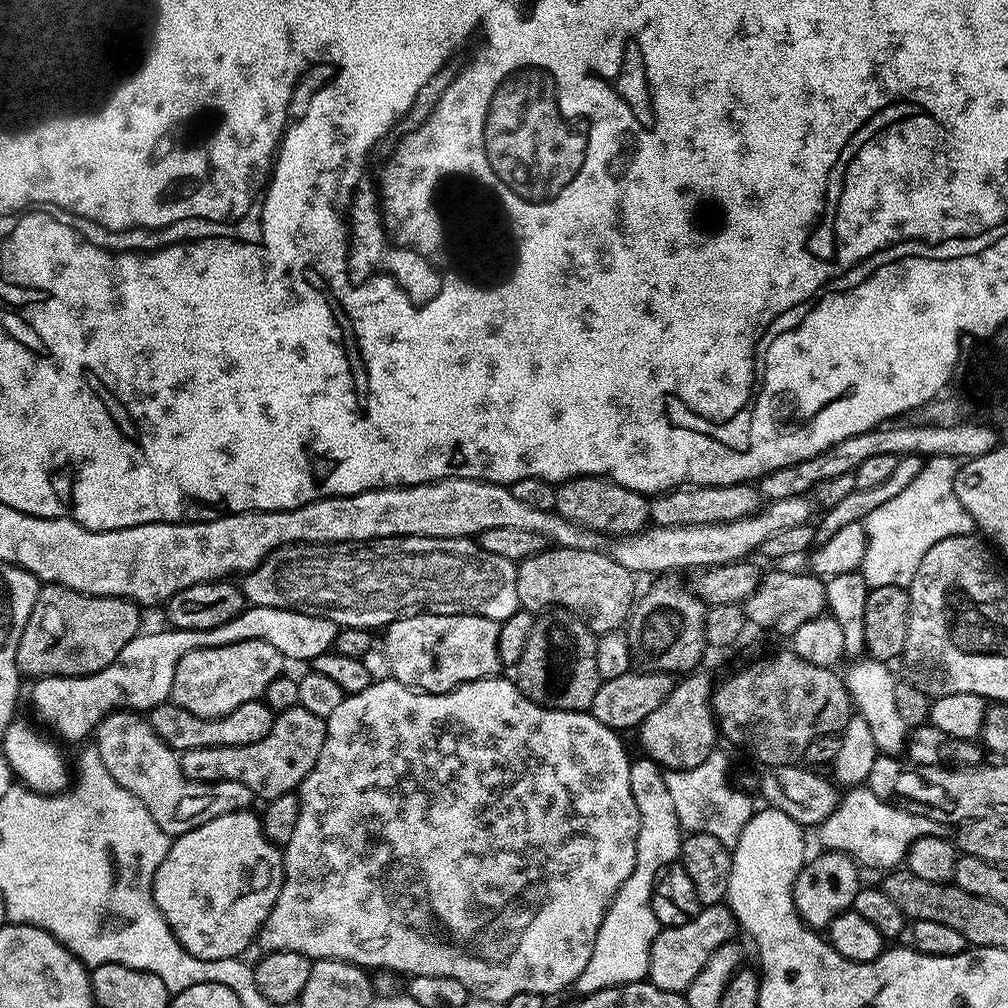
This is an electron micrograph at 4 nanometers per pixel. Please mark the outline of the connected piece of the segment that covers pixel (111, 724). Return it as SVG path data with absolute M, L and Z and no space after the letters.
M117 710L111 712L101 720L100 725L94 730L94 747L98 754L102 754L102 762L106 765L106 770L110 770L110 775L114 777L114 782L134 794L146 810L150 810L150 818L158 822L158 826L170 838L175 838L210 822L214 818L222 818L222 814L231 812L247 812L253 807L254 797L250 786L242 786L242 782L194 782L186 778L180 769L180 758L178 753L166 746L158 734L150 726L150 722L141 713L131 710Z

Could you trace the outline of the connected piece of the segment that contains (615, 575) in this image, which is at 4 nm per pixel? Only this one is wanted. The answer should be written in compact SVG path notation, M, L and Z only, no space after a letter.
M548 546L536 556L527 556L519 561L516 565L516 577L518 578L518 602L521 609L539 614L553 606L564 608L567 612L573 612L587 628L597 634L623 629L638 600L637 577L604 550Z

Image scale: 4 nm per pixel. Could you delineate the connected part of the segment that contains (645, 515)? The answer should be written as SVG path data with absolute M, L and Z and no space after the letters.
M576 476L557 485L555 512L584 529L617 538L641 532L650 520L649 499L641 492L601 476Z

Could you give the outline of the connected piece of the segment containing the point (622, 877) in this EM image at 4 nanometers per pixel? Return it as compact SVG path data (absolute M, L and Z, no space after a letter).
M395 678L377 680L366 690L345 695L340 706L335 707L334 712L326 720L326 738L322 742L322 754L318 754L318 762L314 762L314 770L306 774L306 778L300 783L298 795L300 809L298 810L298 826L294 826L294 834L288 844L283 845L284 853L284 881L282 890L278 894L278 902L274 902L274 910L266 918L258 937L258 944L264 952L277 952L278 950L294 950L298 954L307 956L309 960L345 960L356 964L359 968L373 970L387 970L392 974L408 972L409 977L414 976L445 976L446 978L458 978L462 986L477 1000L489 1000L498 1006L507 1005L514 994L538 994L545 998L551 997L551 992L560 992L563 988L571 989L576 983L578 974L586 970L586 962L592 961L594 950L594 938L599 936L602 918L622 882L630 878L630 870L634 870L634 858L636 857L636 843L638 842L638 830L640 829L640 815L638 814L638 802L634 802L634 790L630 790L630 766L632 760L620 741L621 733L614 728L602 726L598 718L594 718L591 711L567 712L566 710L554 710L544 708L536 704L530 698L523 696L511 679L489 678L475 680L469 684L459 684L452 692L417 692L415 688L408 688L400 684Z

